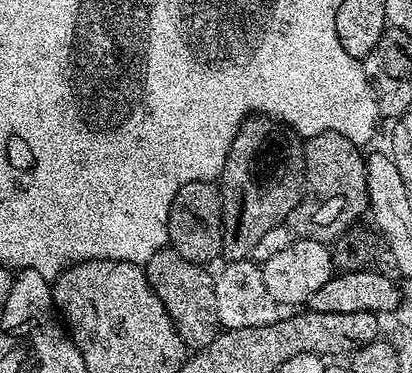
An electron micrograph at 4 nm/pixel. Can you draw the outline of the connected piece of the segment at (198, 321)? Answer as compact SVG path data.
M171 248L155 252L155 256L151 256L143 269L155 296L163 300L163 308L167 308L186 348L193 352L207 348L207 344L211 344L211 340L215 340L219 333L214 275L208 274L205 271L208 269L202 263L183 260L183 256Z

